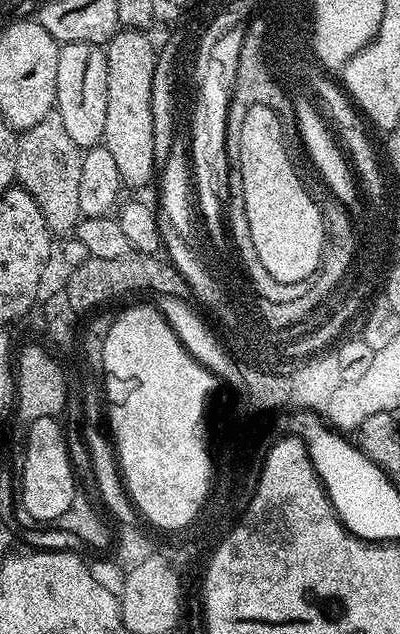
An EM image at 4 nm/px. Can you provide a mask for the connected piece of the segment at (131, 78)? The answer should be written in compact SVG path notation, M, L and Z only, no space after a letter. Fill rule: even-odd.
M119 30L107 45L107 126L103 146L111 150L119 165L122 185L129 188L145 188L155 180L155 138L151 94L157 69L158 49L153 49L145 34L133 30Z

